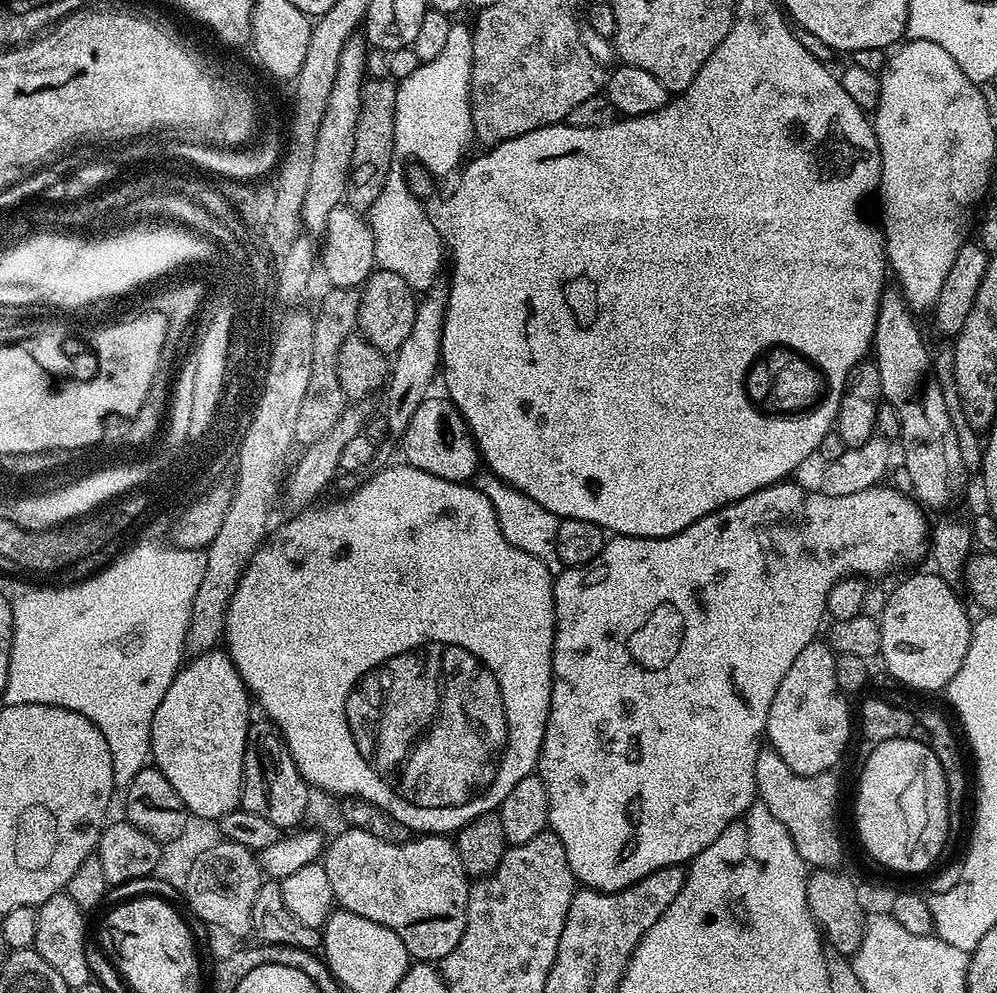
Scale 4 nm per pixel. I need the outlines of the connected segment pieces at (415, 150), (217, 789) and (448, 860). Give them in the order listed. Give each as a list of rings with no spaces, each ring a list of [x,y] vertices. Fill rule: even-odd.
[[[459,22],[453,23],[450,35],[446,38],[446,42],[443,49],[432,60],[425,60],[418,67],[413,70],[411,74],[403,77],[399,81],[397,87],[397,110],[394,114],[394,138],[396,139],[394,145],[394,152],[397,157],[409,156],[412,162],[417,165],[423,166],[433,174],[439,174],[439,172],[452,172],[456,167],[459,169],[460,155],[468,148],[468,139],[473,139],[474,133],[472,131],[472,59],[474,58],[474,42],[472,41],[472,28],[469,25],[459,24]]]
[[[213,650],[199,653],[195,658],[192,658],[189,664],[187,661],[186,666],[181,667],[175,678],[172,679],[172,684],[166,690],[166,694],[154,714],[152,719],[152,743],[150,745],[151,759],[154,761],[155,767],[159,768],[160,773],[166,778],[166,782],[170,782],[174,786],[174,790],[178,790],[178,798],[182,798],[182,802],[193,816],[201,816],[204,819],[216,822],[226,813],[237,811],[238,805],[241,803],[244,782],[244,747],[248,741],[248,726],[250,723],[248,700],[250,704],[250,693],[245,688],[244,680],[238,674],[238,670],[232,665],[232,660],[229,658],[227,651]]]
[[[345,827],[343,831],[327,841],[322,853],[322,863],[326,875],[330,877],[333,901],[345,912],[370,918],[370,922],[378,922],[394,930],[394,934],[402,938],[413,961],[443,961],[454,946],[458,946],[468,917],[470,877],[458,858],[455,843],[444,834],[420,834],[412,838],[416,840],[398,844],[395,839],[383,840],[365,830]]]

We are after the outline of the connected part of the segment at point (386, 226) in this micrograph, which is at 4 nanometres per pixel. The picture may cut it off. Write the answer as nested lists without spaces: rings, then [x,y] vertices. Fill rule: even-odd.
[[[393,170],[388,175],[382,194],[372,203],[370,223],[376,243],[376,263],[380,268],[390,270],[406,278],[406,282],[417,293],[423,294],[437,283],[440,259],[446,252],[436,229],[433,217],[424,213],[421,201],[411,190],[403,171]]]

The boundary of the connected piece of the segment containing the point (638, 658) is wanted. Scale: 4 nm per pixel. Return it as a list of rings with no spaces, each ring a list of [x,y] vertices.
[[[781,482],[772,484],[768,488],[758,490],[741,500],[735,500],[733,504],[726,505],[709,516],[704,516],[698,522],[694,522],[686,530],[682,530],[673,536],[662,536],[659,538],[649,538],[646,536],[616,536],[605,543],[600,551],[600,556],[594,558],[583,566],[568,566],[555,577],[552,585],[552,603],[556,610],[556,631],[552,637],[552,697],[550,698],[550,710],[548,711],[548,721],[544,731],[544,741],[540,747],[540,759],[538,761],[538,775],[540,781],[546,786],[548,795],[548,828],[564,844],[566,858],[570,862],[570,870],[573,876],[585,889],[597,892],[620,892],[623,888],[628,888],[636,884],[642,878],[654,874],[663,868],[669,868],[675,864],[687,865],[695,856],[702,854],[722,830],[730,822],[737,820],[741,814],[749,808],[757,799],[756,794],[756,775],[754,766],[758,762],[758,754],[766,740],[768,730],[768,715],[770,714],[770,702],[774,702],[774,694],[778,694],[778,686],[782,678],[786,678],[786,673],[790,671],[790,665],[794,658],[806,650],[806,646],[817,639],[820,628],[820,619],[825,619],[828,607],[828,595],[830,590],[840,580],[847,580],[850,576],[861,578],[873,578],[880,576],[883,572],[892,572],[895,568],[900,568],[903,564],[908,564],[911,560],[916,560],[920,555],[925,555],[926,549],[930,544],[930,520],[924,517],[925,509],[911,495],[903,496],[896,488],[884,488],[877,486],[858,490],[858,494],[846,494],[843,498],[828,496],[819,490],[811,492],[808,488],[803,488],[800,484],[793,482]]]

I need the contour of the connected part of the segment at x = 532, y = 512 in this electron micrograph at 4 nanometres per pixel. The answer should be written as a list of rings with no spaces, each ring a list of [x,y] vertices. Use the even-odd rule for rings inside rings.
[[[477,475],[474,486],[478,491],[483,492],[485,498],[490,502],[490,506],[494,506],[494,514],[498,518],[498,526],[502,530],[506,542],[510,542],[510,546],[518,546],[518,550],[526,550],[526,554],[538,558],[538,562],[542,562],[548,567],[549,572],[559,573],[562,565],[558,558],[556,543],[558,542],[558,526],[561,517],[555,516],[553,512],[546,510],[546,506],[534,502],[534,498],[522,494],[517,488],[512,488],[497,476]]]

